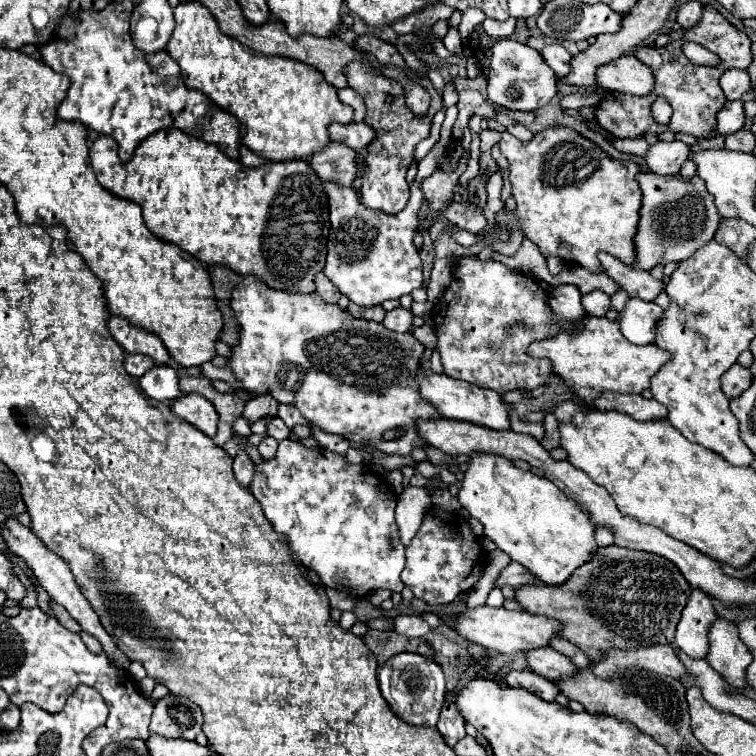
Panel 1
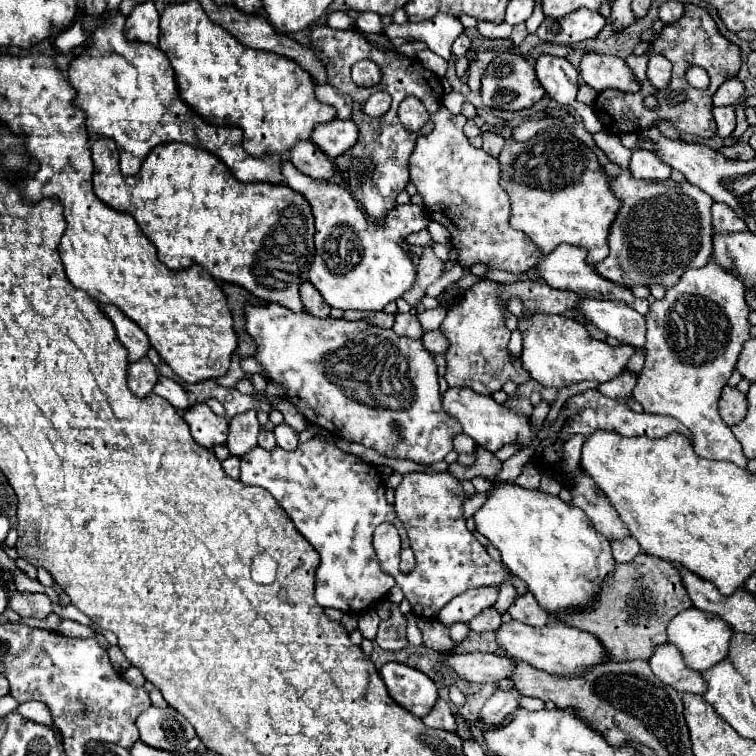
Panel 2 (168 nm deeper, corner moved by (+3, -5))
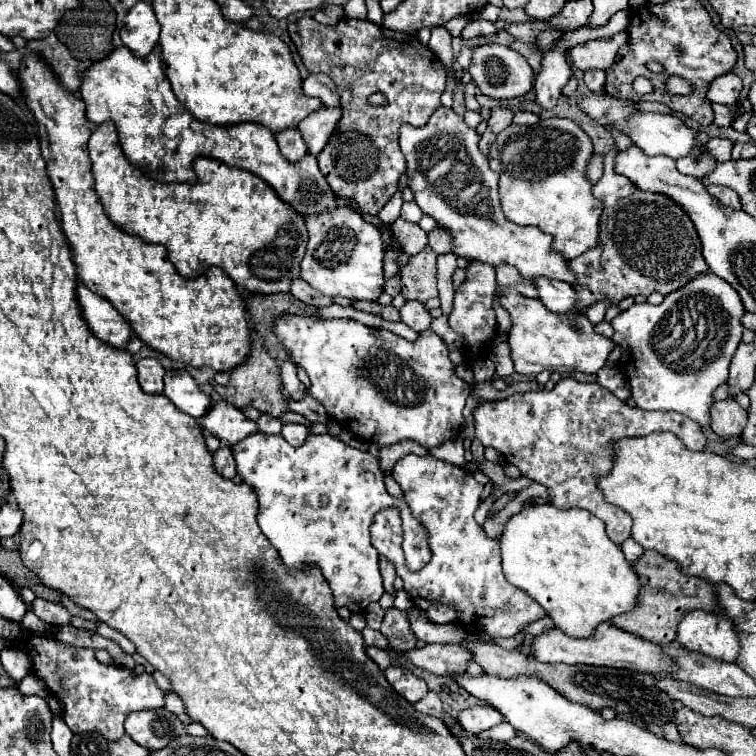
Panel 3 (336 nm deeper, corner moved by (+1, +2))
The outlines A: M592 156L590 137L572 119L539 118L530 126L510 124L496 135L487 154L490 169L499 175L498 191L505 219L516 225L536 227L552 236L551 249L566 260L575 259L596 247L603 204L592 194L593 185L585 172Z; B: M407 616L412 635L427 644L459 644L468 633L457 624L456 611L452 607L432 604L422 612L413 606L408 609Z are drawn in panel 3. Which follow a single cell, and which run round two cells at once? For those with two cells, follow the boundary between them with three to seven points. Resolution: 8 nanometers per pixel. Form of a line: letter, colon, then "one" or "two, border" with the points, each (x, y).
A: one
B: two, border (425, 612), (425, 616), (432, 622), (455, 622)

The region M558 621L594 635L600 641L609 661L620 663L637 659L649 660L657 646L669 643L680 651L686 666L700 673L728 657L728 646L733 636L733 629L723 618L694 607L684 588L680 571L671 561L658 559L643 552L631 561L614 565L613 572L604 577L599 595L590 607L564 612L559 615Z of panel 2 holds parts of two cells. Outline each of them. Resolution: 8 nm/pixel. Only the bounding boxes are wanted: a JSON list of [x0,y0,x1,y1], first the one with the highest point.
[[558,552,692,663],[667,605,733,673]]

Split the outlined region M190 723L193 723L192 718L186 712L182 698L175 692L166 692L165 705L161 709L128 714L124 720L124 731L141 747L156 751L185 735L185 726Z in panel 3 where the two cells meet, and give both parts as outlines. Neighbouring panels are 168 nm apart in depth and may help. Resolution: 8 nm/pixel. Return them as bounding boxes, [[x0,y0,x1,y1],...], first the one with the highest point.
[[164,693,193,726],[124,707,186,751]]

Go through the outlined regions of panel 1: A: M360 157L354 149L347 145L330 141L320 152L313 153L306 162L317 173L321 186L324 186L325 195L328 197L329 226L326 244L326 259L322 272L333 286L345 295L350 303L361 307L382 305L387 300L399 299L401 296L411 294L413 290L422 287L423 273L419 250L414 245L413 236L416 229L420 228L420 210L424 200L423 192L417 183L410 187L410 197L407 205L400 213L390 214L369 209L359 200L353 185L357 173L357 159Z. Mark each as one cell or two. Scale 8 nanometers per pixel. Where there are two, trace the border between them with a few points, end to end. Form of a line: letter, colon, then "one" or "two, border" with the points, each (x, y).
A: two, border (320, 180), (334, 180), (352, 187)

